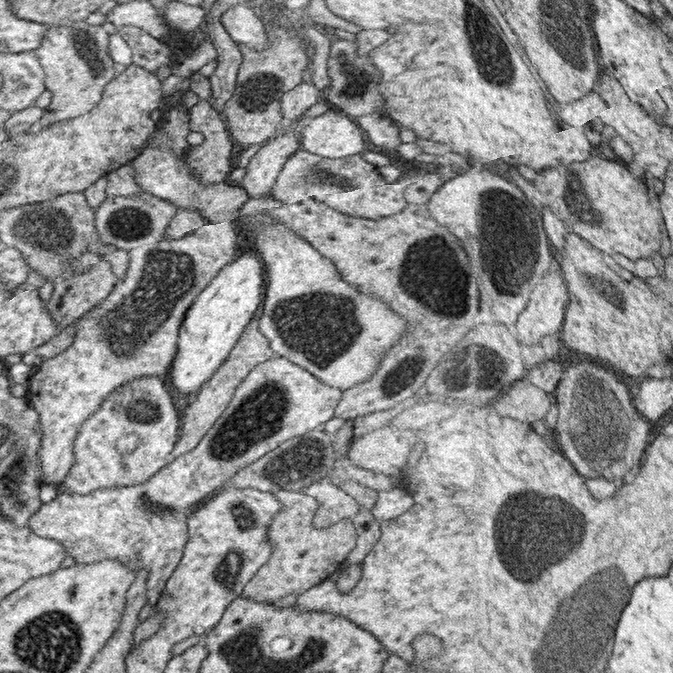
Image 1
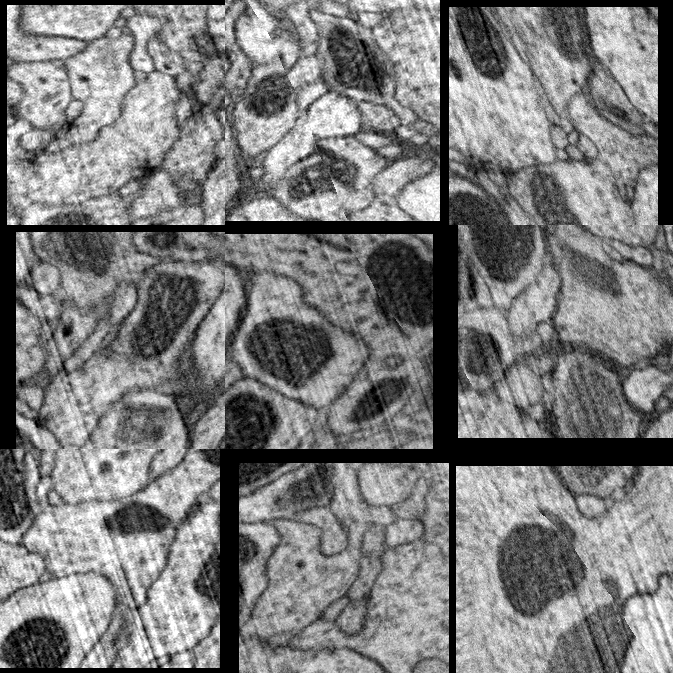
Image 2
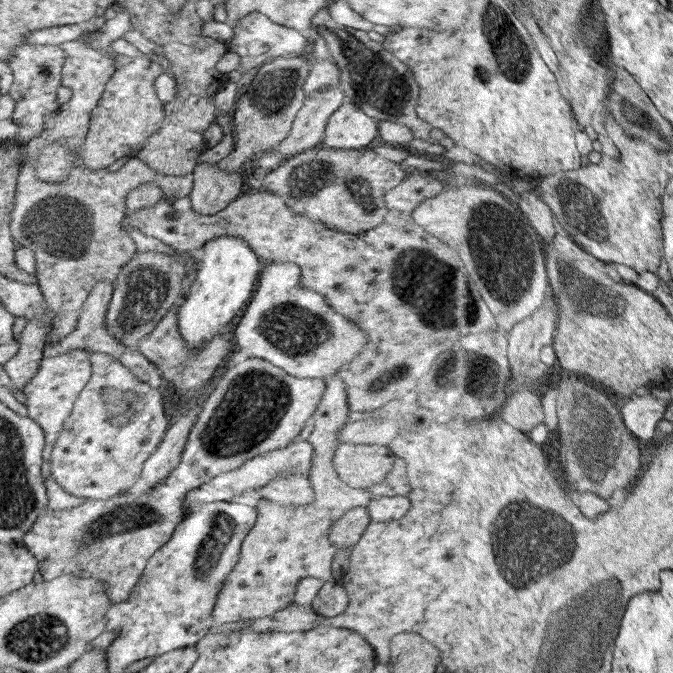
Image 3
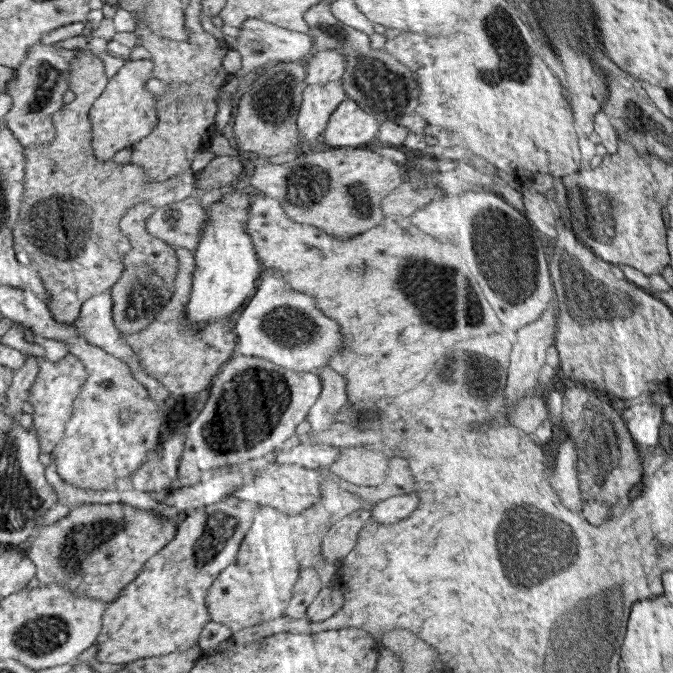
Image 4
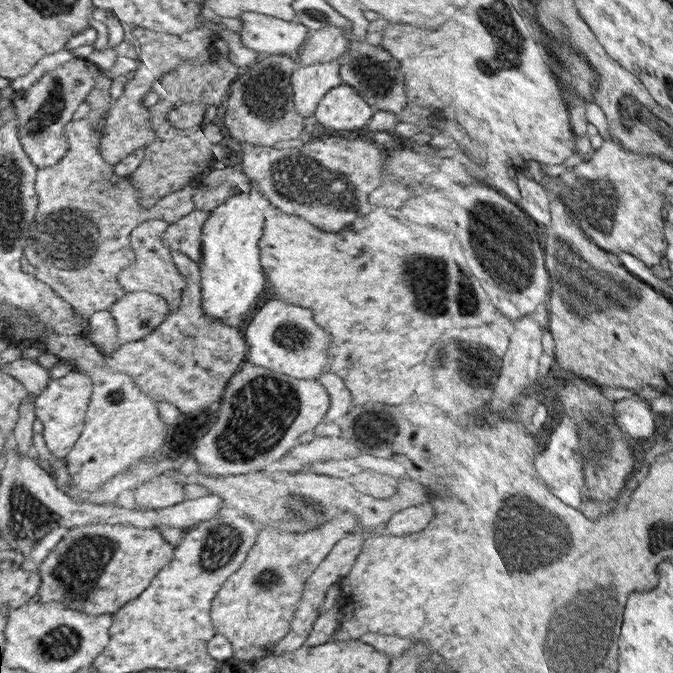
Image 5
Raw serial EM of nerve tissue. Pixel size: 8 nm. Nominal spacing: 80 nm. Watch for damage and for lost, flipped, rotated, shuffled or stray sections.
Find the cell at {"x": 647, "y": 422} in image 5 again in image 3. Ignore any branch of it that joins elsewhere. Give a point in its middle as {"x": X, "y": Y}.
{"x": 642, "y": 414}

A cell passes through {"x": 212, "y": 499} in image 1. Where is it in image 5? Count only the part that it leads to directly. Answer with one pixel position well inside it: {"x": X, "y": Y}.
{"x": 167, "y": 627}

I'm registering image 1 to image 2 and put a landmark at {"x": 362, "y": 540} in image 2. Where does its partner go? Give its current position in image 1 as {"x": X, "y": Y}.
{"x": 356, "y": 512}

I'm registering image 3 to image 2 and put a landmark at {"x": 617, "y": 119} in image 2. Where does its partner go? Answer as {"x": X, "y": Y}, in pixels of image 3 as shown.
{"x": 639, "y": 123}

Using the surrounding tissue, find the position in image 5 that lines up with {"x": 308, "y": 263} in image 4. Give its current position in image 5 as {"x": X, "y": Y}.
{"x": 300, "y": 250}

